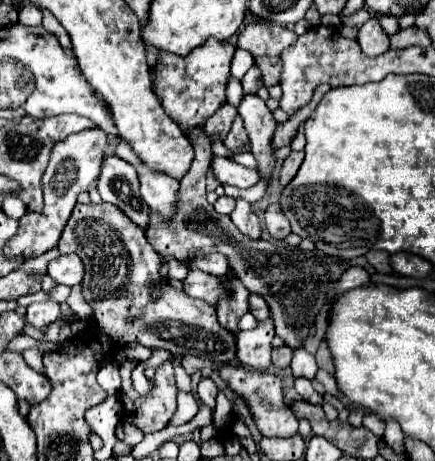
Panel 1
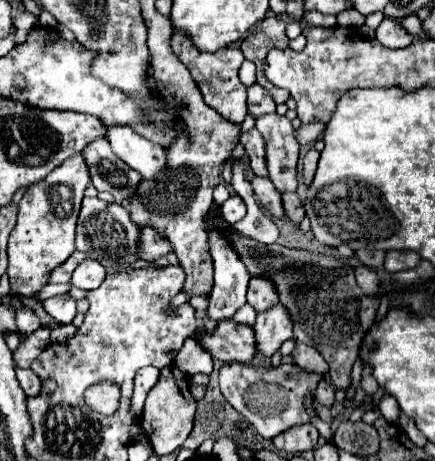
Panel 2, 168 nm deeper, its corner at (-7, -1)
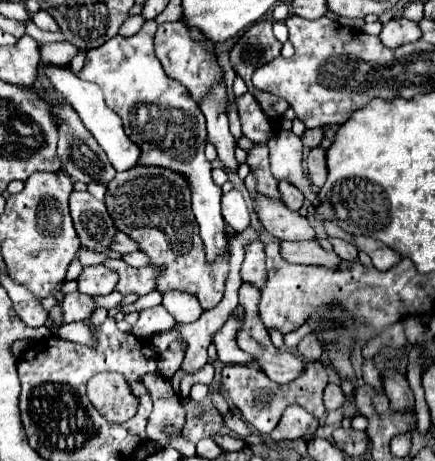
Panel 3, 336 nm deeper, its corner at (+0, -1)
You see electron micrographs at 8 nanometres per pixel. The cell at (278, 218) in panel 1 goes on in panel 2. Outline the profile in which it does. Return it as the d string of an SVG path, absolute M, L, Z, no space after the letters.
M296 192L282 194L282 202L284 202L284 210L286 210L288 218L290 218L294 224L300 224L302 218L304 218L304 206L302 206L298 194L296 194Z

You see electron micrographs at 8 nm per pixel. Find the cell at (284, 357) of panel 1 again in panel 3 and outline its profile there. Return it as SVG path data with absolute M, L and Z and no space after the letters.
M307 334L295 348L295 352L305 360L305 362L311 362L311 360L319 360L323 350L321 350L321 344L317 342L317 338L313 334Z

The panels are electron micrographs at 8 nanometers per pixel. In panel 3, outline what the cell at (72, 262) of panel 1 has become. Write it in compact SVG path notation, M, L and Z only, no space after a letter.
M85 266L83 272L77 278L79 292L83 294L109 294L115 290L117 284L117 272L107 270L105 266Z

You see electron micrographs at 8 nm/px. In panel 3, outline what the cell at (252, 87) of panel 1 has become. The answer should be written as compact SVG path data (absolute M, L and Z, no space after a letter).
M247 92L237 98L237 106L239 106L243 134L253 142L265 142L269 134L273 134L273 128L263 108L257 104L257 100Z

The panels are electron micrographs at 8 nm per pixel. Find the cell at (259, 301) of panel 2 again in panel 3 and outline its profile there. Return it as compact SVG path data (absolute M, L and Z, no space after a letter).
M253 242L245 254L245 262L241 266L241 278L245 284L251 284L255 288L263 288L267 280L267 268L265 268L265 250L261 242Z

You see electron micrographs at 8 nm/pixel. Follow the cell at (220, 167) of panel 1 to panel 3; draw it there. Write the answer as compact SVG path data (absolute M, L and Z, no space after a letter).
M257 192L253 198L253 208L255 208L255 214L259 216L259 222L275 238L281 238L281 240L315 238L315 230L309 224L309 220L299 212L289 210L283 202L275 202L273 198Z

